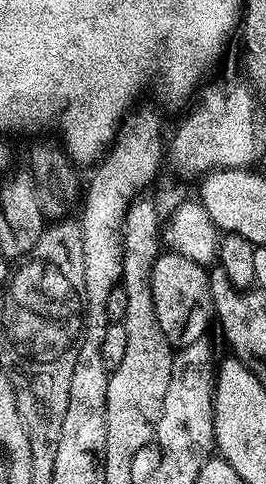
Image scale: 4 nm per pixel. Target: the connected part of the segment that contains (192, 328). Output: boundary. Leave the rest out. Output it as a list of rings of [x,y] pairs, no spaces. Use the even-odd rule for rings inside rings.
[[[163,251],[152,266],[150,286],[156,322],[160,322],[164,338],[168,338],[175,349],[184,349],[207,335],[206,327],[212,324],[214,303],[210,297],[210,273],[203,265],[175,252]]]

